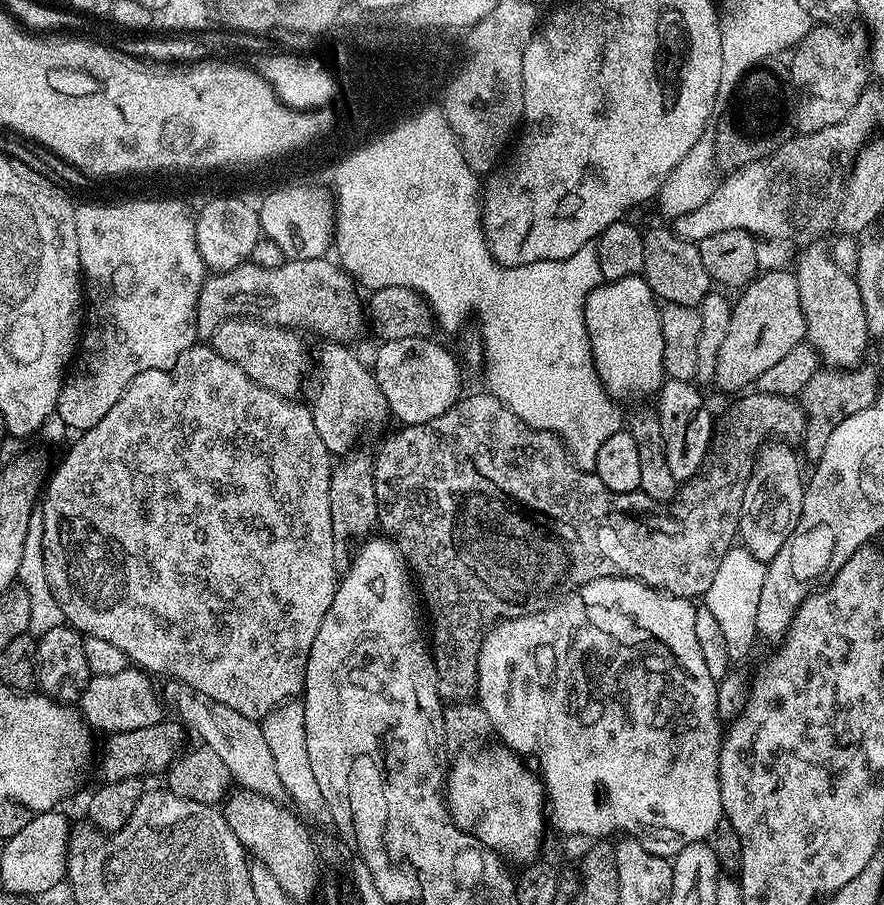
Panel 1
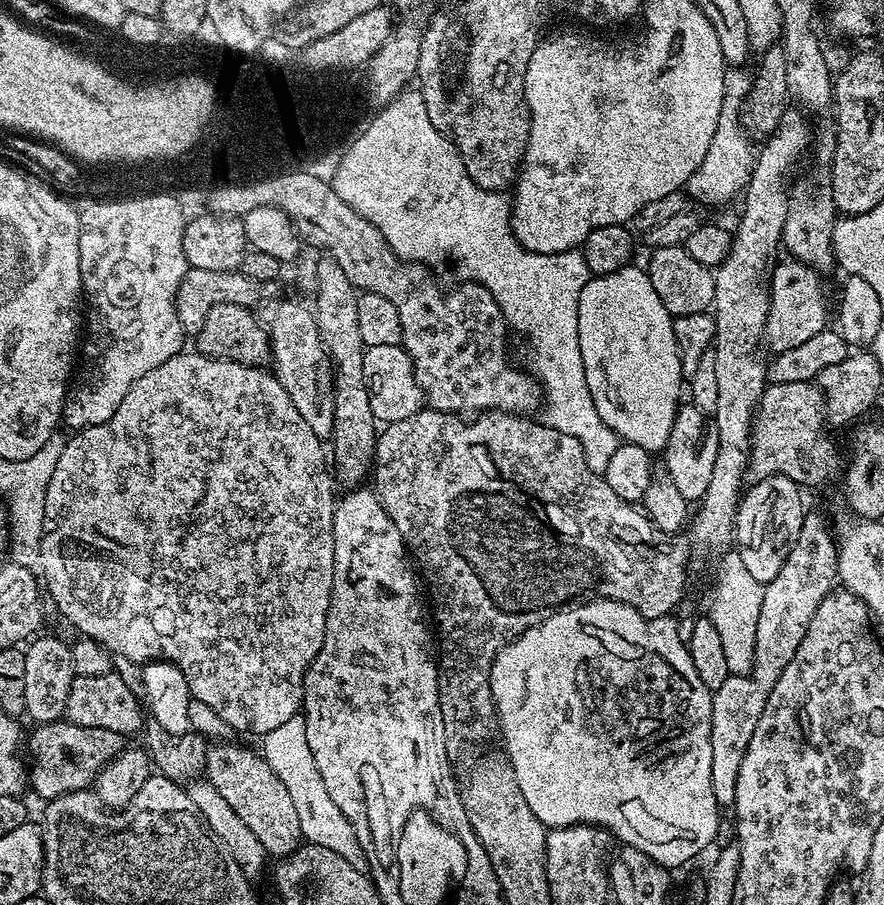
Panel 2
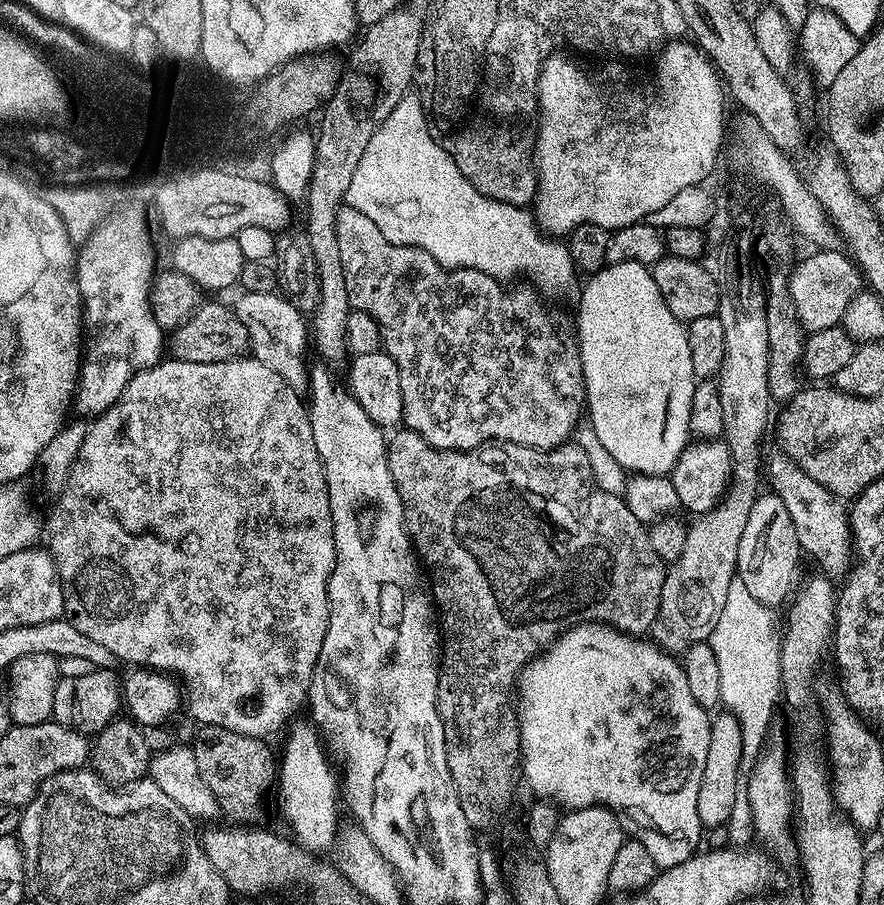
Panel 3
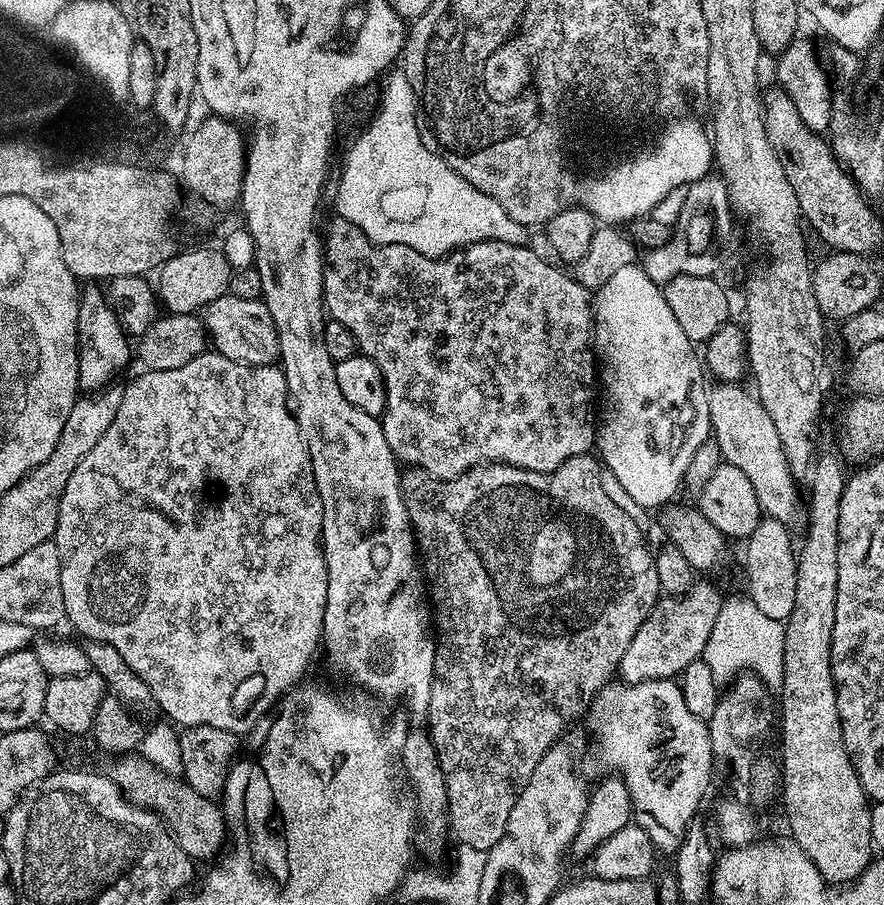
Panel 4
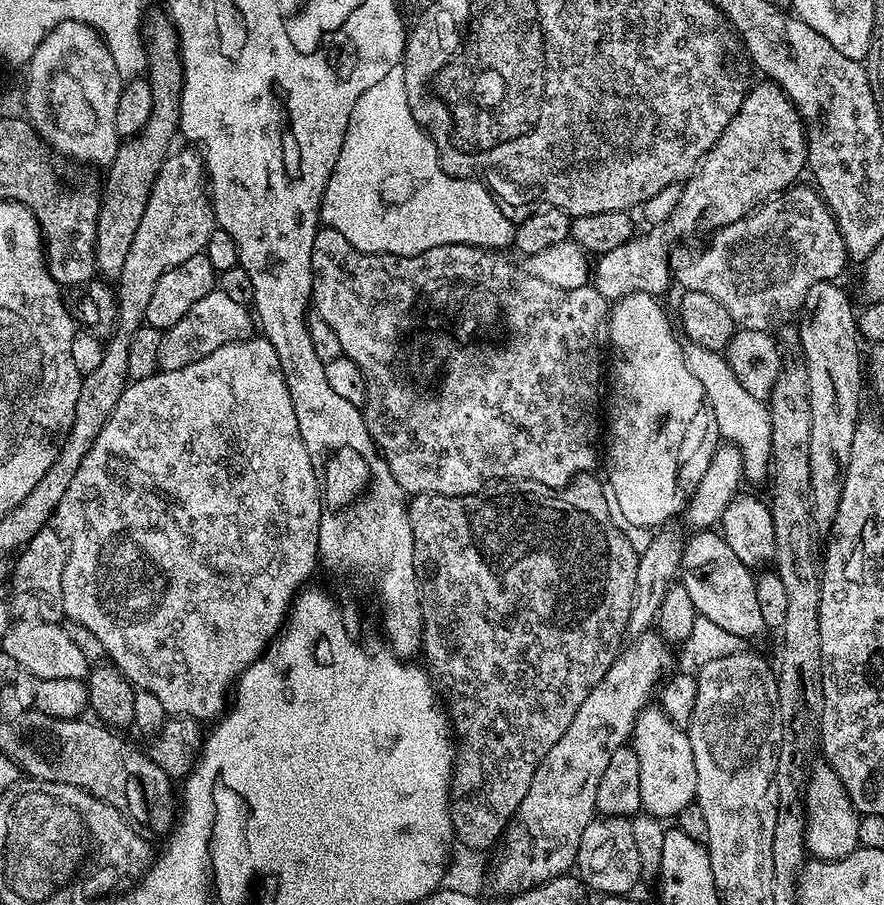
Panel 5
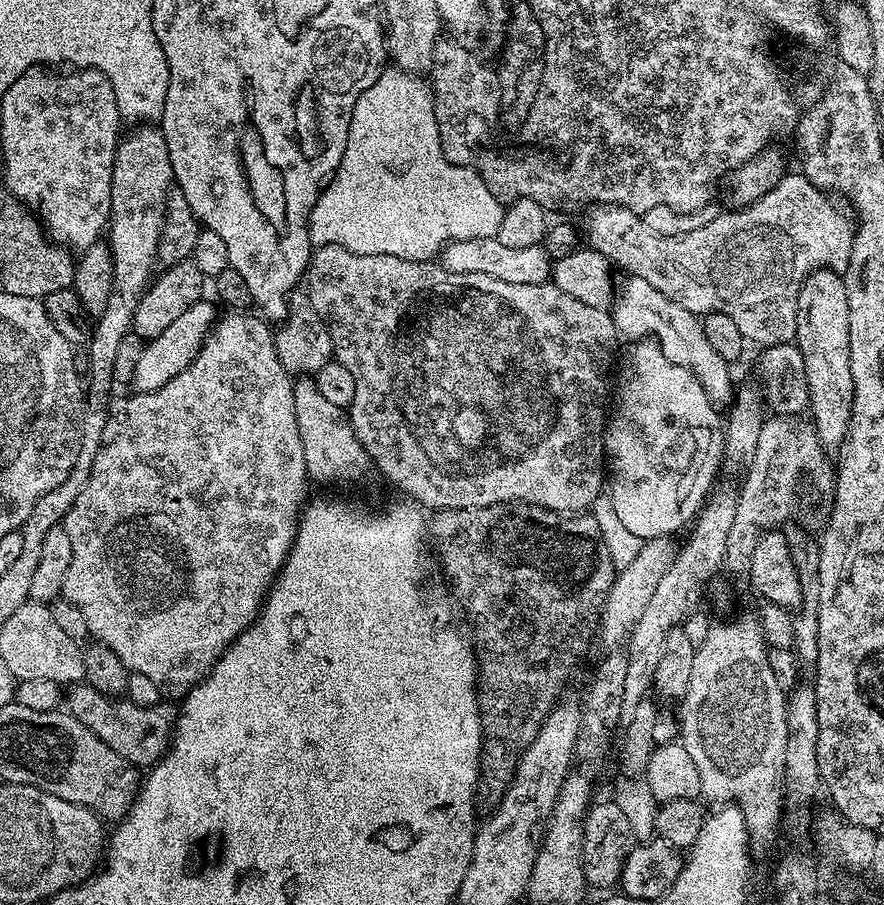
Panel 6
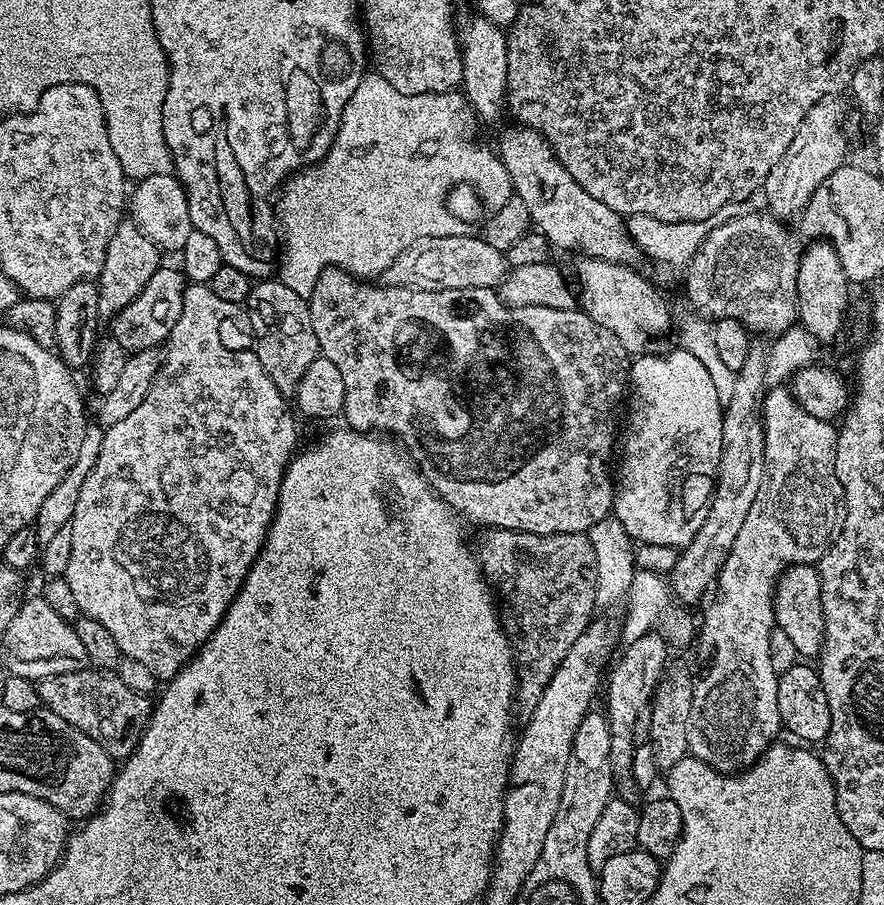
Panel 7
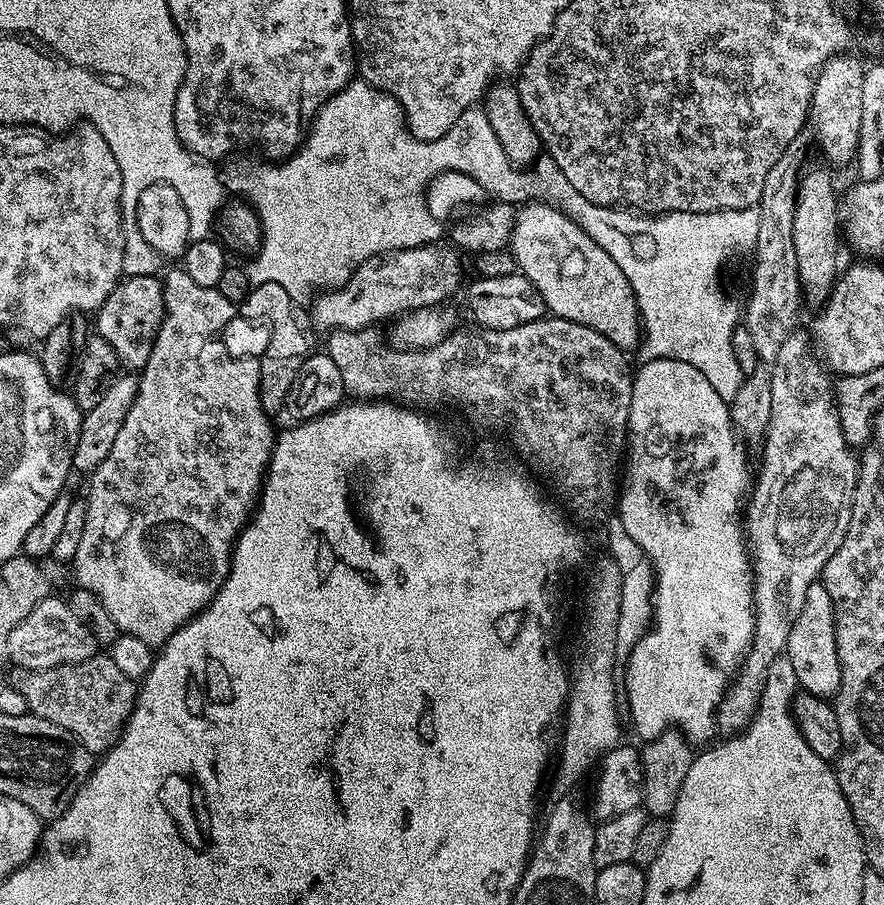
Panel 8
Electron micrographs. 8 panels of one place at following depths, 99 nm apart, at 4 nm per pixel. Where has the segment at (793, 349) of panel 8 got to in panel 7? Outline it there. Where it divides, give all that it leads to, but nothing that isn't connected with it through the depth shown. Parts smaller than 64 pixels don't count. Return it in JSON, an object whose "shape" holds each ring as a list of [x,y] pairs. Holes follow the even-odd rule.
{"shape":[[[769,387],[762,400],[762,419],[764,422],[764,485],[760,487],[758,498],[754,498],[754,506],[750,506],[750,514],[746,514],[746,522],[742,522],[742,530],[738,530],[738,538],[734,538],[734,546],[730,546],[728,556],[720,567],[720,574],[716,578],[714,593],[716,597],[707,601],[708,609],[704,612],[704,625],[698,628],[698,640],[712,651],[712,661],[704,672],[704,677],[695,681],[692,689],[692,709],[690,710],[690,742],[688,751],[697,756],[702,762],[706,762],[714,770],[725,774],[739,774],[745,768],[749,768],[759,760],[761,754],[767,748],[777,743],[781,735],[782,725],[778,714],[778,673],[770,662],[770,638],[776,628],[776,615],[772,599],[776,593],[776,582],[786,568],[793,564],[819,565],[821,558],[827,554],[829,546],[832,545],[840,528],[844,524],[844,491],[842,482],[838,482],[836,473],[836,434],[837,429],[831,423],[822,418],[814,418],[814,414],[806,414],[806,410],[796,401],[795,396],[787,387]]]}

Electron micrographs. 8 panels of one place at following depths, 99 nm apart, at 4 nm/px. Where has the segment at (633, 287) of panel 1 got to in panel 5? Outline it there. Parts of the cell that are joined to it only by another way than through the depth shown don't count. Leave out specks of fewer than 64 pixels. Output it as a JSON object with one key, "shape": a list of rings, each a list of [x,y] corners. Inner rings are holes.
{"shape":[[[632,292],[629,296],[615,301],[611,305],[608,314],[608,343],[610,345],[610,376],[612,372],[612,385],[606,388],[606,444],[608,440],[608,479],[606,484],[614,488],[615,496],[618,498],[618,506],[621,507],[623,517],[626,518],[628,526],[641,529],[655,529],[657,526],[667,525],[672,514],[681,509],[682,500],[676,497],[676,491],[680,488],[680,447],[684,444],[684,439],[688,436],[688,431],[692,428],[692,423],[700,416],[700,411],[705,411],[706,397],[702,390],[702,382],[690,374],[690,366],[686,366],[684,357],[685,345],[680,344],[678,337],[672,333],[672,324],[668,321],[668,316],[664,313],[661,301],[657,297],[645,292]]]}

